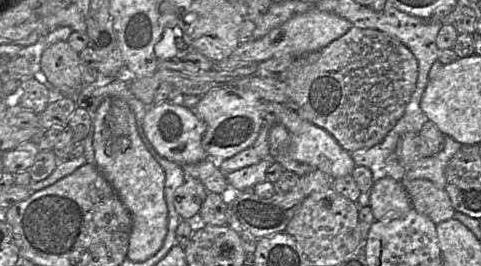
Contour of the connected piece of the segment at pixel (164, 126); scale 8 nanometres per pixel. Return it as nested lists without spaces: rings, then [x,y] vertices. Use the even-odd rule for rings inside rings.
[[[169,102],[152,104],[148,106],[143,121],[143,130],[156,151],[168,160],[187,165],[208,159],[207,152],[202,146],[205,123],[192,109]]]

